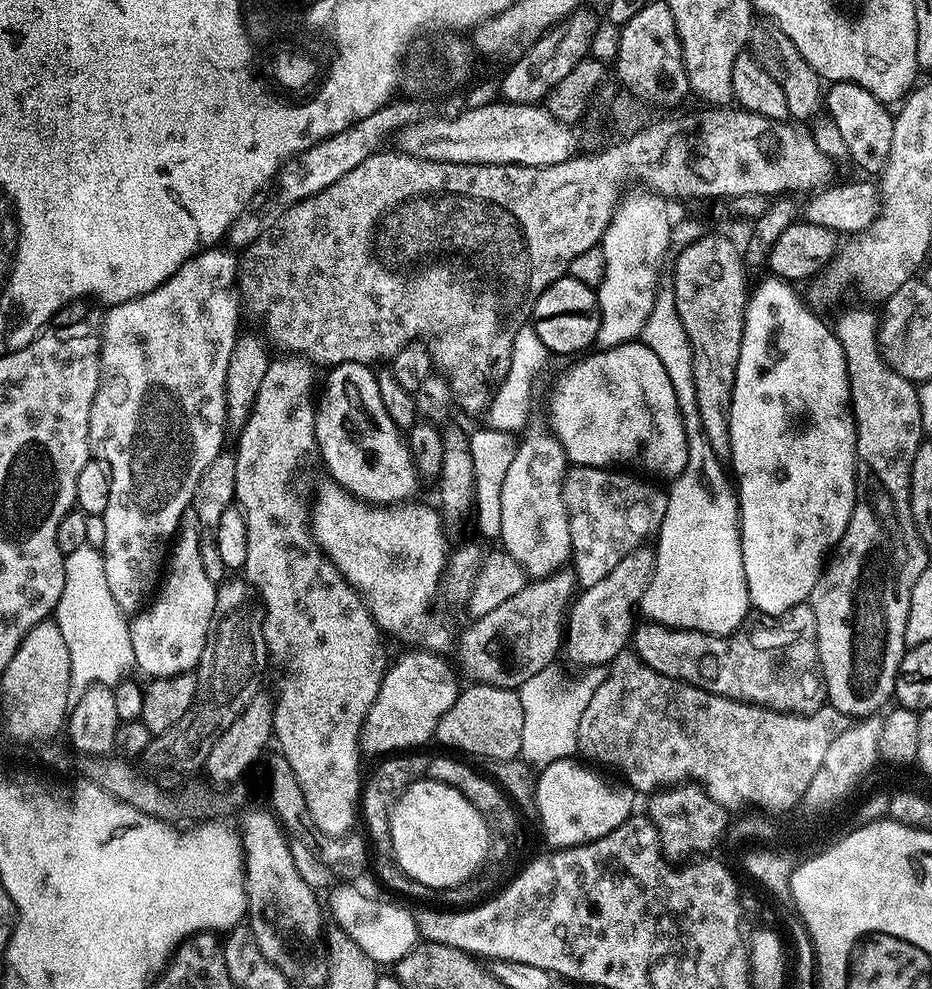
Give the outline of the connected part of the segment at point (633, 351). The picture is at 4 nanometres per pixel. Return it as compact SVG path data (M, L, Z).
M643 342L600 348L593 356L578 361L557 382L548 416L552 419L552 435L558 438L573 465L582 468L627 466L641 473L649 472L644 474L657 476L652 478L665 482L676 480L678 474L682 474L682 466L686 466L686 430L682 426L682 414L678 410L678 398L670 374L666 374L666 366L662 366L658 354Z

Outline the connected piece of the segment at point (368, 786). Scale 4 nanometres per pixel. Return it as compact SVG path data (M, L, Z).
M388 754L372 773L367 773L360 789L359 815L362 817L362 828L366 833L367 843L370 845L370 864L376 867L376 876L388 888L409 896L412 900L424 900L420 902L432 902L438 896L437 889L430 886L422 886L422 882L414 882L402 869L396 865L394 846L390 838L390 818L392 817L392 805L396 803L403 792L406 791L415 780L421 779L428 771L429 757L416 756L420 754Z

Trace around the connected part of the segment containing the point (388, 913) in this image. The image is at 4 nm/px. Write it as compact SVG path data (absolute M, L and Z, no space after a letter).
M342 884L331 889L330 910L335 925L357 942L377 965L400 961L419 941L415 915L404 907L362 894L355 885Z

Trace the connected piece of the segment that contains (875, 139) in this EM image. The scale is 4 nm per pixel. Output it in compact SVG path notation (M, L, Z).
M845 80L833 83L826 92L826 112L838 126L846 141L848 160L856 163L864 172L883 172L890 158L890 141L894 138L894 116L885 101L874 98L870 90Z

